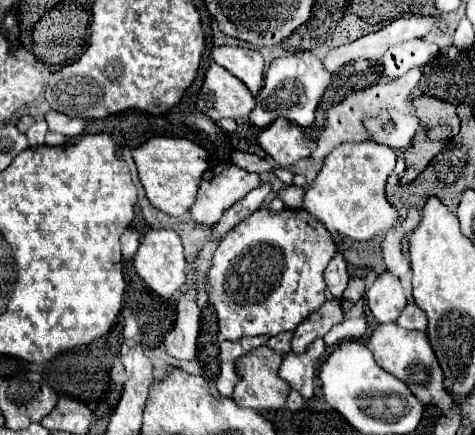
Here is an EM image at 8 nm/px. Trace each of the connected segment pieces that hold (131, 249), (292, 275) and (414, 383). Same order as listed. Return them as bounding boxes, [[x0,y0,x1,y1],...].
[[121,227,139,261],[209,209,337,341],[369,323,453,411]]

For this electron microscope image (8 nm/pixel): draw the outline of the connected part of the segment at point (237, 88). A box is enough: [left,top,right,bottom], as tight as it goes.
[197,63,255,121]

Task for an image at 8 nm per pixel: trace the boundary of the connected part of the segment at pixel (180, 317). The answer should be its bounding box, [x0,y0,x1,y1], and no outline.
[163,285,201,361]

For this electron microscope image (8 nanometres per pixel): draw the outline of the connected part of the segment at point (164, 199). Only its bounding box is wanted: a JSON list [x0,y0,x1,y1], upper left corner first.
[133,137,209,215]

